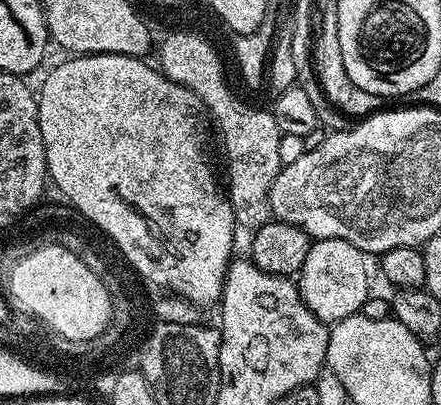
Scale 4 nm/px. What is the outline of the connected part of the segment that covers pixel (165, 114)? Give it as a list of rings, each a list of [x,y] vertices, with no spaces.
[[[88,53],[71,55],[66,58],[47,78],[43,86],[37,89],[39,103],[39,122],[41,123],[41,139],[45,143],[45,159],[47,171],[53,185],[64,194],[66,200],[82,205],[86,213],[94,217],[104,229],[110,230],[118,238],[117,249],[126,249],[125,261],[133,261],[147,276],[155,278],[166,285],[174,285],[179,292],[187,293],[196,301],[211,301],[216,294],[223,296],[223,282],[227,279],[227,267],[233,260],[231,252],[235,249],[235,212],[231,210],[231,202],[224,190],[215,182],[215,169],[211,166],[211,153],[207,150],[207,129],[203,126],[203,117],[199,114],[201,100],[192,89],[179,85],[164,77],[154,64],[146,65],[146,60],[121,55],[120,53]]]

